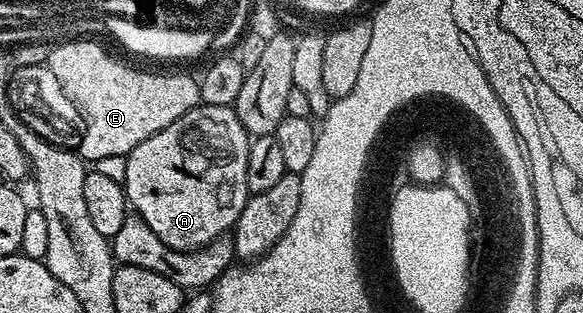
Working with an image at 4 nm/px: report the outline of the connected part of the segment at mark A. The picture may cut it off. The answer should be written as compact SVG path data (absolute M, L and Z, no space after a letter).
M234 106L193 107L185 116L173 120L161 132L141 140L137 148L126 155L126 169L123 185L127 192L130 209L140 214L157 232L157 236L170 250L190 252L207 246L215 238L224 237L241 216L249 197L245 184L245 164L249 160L251 138L241 120L235 115Z

